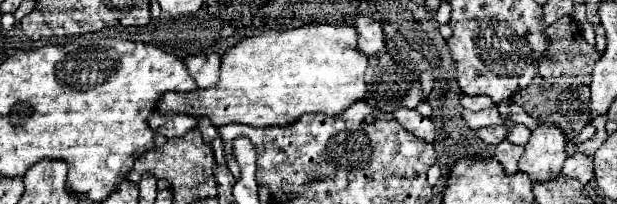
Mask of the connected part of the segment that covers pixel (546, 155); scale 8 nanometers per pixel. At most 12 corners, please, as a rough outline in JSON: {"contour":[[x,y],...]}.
{"contour":[[549,122],[531,130],[519,170],[531,180],[561,172],[567,138]]}

